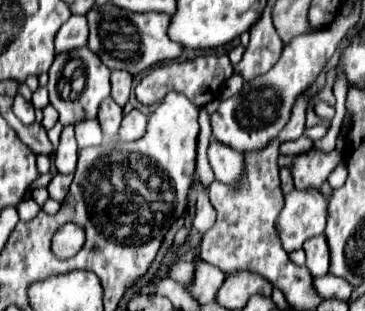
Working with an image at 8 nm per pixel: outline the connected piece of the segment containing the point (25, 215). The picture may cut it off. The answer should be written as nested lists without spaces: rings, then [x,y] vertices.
[[[34,200],[20,202],[16,208],[18,208],[18,214],[20,214],[20,220],[22,220],[22,222],[32,220],[32,216],[36,216],[36,212],[40,212],[40,206],[38,206]]]

